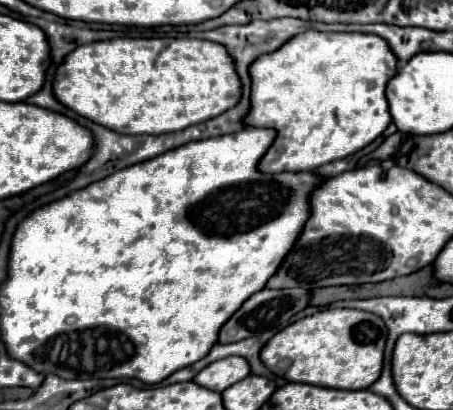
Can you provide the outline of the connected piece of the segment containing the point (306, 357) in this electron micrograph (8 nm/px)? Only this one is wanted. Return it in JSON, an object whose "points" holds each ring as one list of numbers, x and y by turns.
{"points":[[326,309,276,333,262,347,260,359,274,375,288,381,332,389,368,389,380,377,386,333,380,317,372,313,358,309]]}

